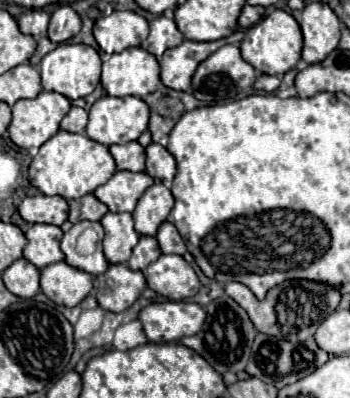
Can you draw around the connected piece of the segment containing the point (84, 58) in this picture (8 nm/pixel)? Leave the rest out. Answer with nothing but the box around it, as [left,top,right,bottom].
[39,44,101,100]

